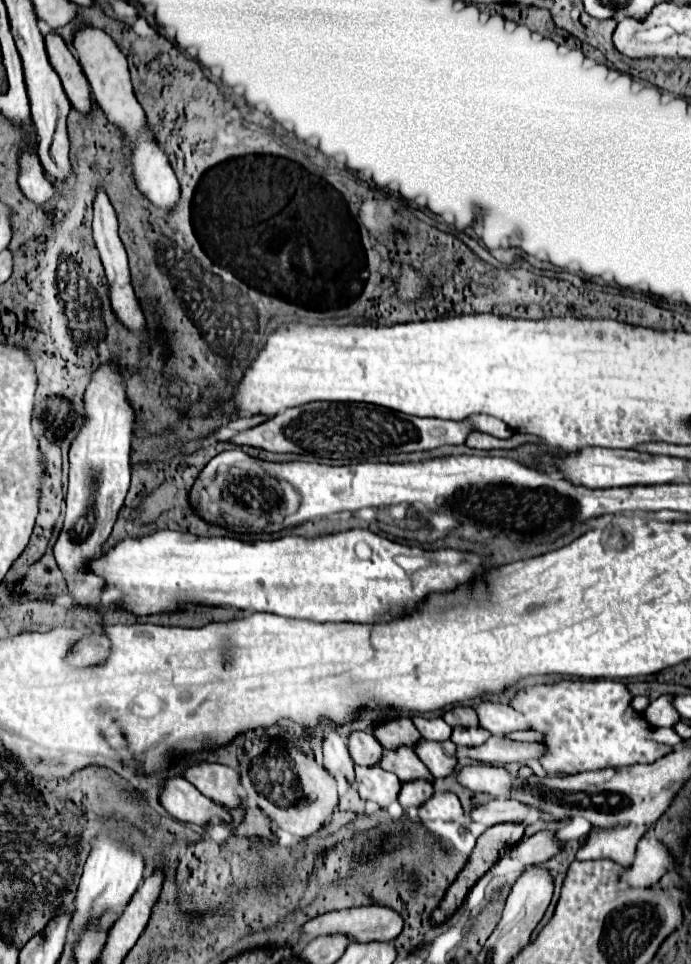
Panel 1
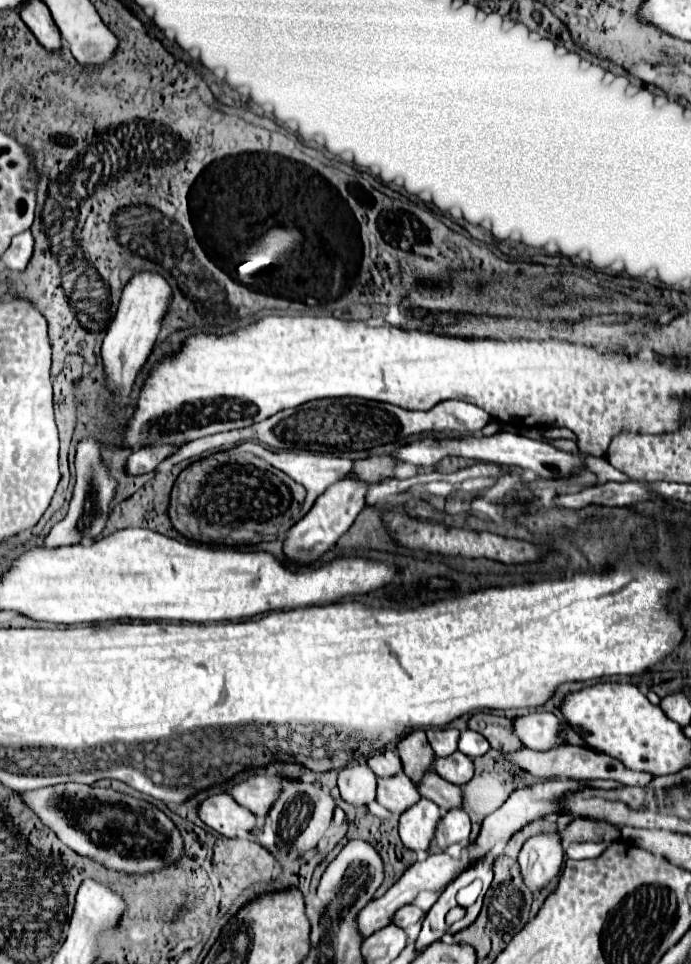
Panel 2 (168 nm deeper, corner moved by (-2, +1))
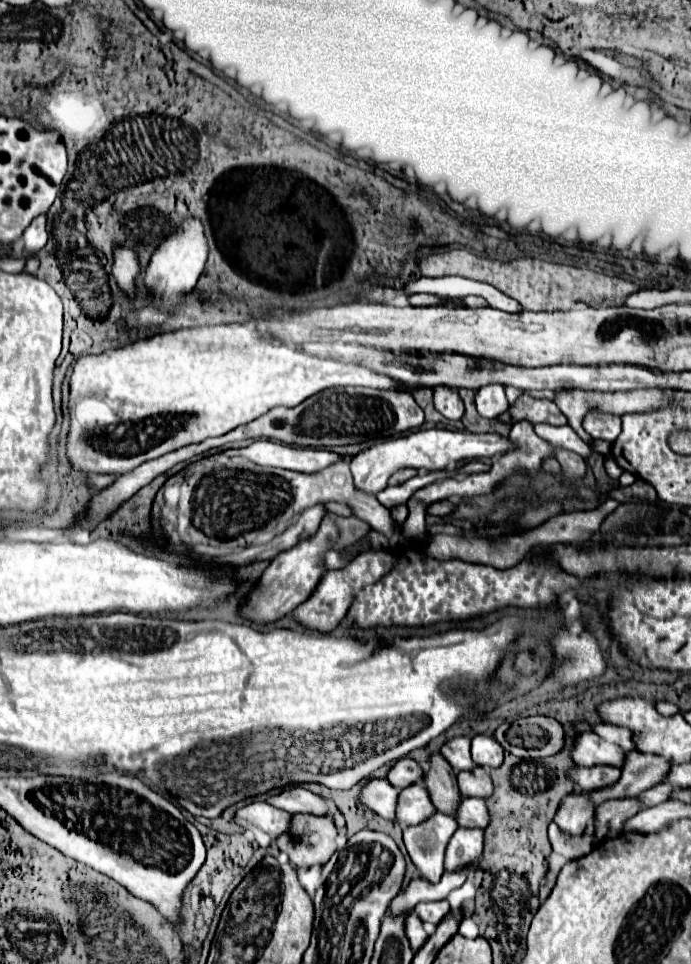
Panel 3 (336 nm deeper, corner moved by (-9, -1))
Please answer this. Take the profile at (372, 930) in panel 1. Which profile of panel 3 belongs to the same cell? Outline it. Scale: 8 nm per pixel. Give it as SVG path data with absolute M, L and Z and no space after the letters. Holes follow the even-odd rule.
M446 899L442 901L432 901L432 903L418 903L416 913L420 915L422 921L430 923L440 923L448 913L450 913L450 903Z

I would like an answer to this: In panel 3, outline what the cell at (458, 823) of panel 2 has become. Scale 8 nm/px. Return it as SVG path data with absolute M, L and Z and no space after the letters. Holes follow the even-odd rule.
M458 827L446 849L446 869L452 871L452 869L464 869L466 865L476 865L482 857L482 849L484 849L484 831Z

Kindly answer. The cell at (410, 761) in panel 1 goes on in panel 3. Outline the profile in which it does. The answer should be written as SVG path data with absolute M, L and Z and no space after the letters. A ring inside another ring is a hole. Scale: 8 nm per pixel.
M462 799L456 811L456 821L460 827L486 829L486 825L490 823L490 815L488 815L484 799Z

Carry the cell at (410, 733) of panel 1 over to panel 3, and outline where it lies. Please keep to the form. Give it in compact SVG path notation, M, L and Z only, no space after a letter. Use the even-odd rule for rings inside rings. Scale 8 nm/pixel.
M440 753L432 755L430 771L426 773L424 783L428 787L434 807L442 811L444 815L454 817L454 809L458 809L458 805L462 803L462 795L458 791L456 773L452 771L450 763L446 763Z

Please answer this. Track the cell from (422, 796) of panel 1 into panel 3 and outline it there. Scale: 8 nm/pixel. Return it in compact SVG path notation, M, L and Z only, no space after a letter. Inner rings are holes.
M434 813L422 825L404 829L404 845L420 877L438 883L444 873L444 851L458 823L444 813Z

